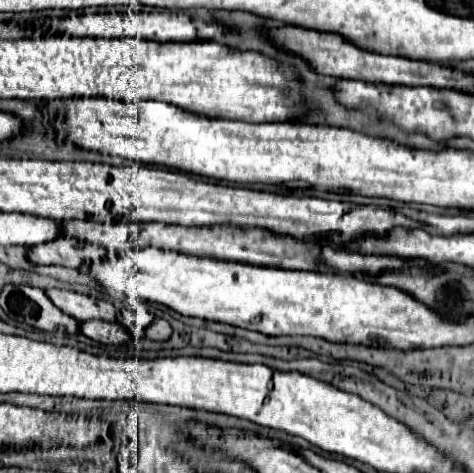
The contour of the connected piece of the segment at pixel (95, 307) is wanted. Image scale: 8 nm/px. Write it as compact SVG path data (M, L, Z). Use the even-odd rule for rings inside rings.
M46 290L48 298L58 306L64 314L76 318L78 322L86 320L106 320L106 322L116 322L118 320L118 310L113 304L95 297L76 294L70 290Z

